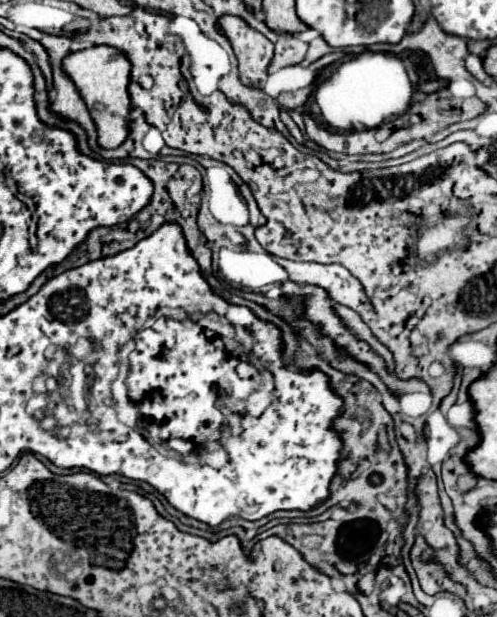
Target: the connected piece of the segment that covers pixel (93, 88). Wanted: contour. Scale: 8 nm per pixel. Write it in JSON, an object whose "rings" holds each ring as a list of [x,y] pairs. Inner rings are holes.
{"rings":[[[94,45],[90,49],[70,53],[62,61],[62,67],[72,77],[72,81],[76,81],[76,87],[80,89],[80,93],[84,93],[84,101],[88,101],[88,109],[92,109],[92,119],[98,125],[98,143],[106,149],[120,147],[130,135],[128,119],[132,111],[132,101],[128,93],[132,71],[130,59],[116,47]]]}

